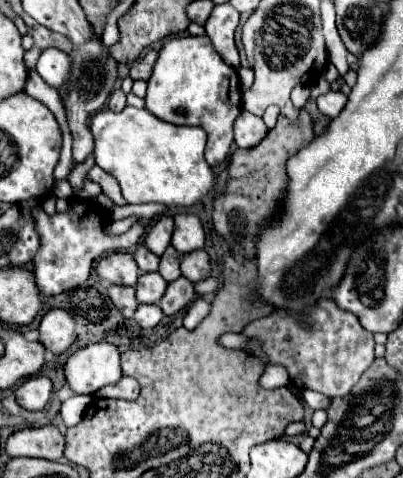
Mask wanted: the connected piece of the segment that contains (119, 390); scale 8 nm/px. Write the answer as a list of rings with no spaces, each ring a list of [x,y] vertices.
[[[121,376],[117,384],[109,384],[95,392],[95,396],[101,396],[101,398],[125,398],[125,400],[133,400],[137,398],[137,394],[139,394],[139,384],[129,376]]]

